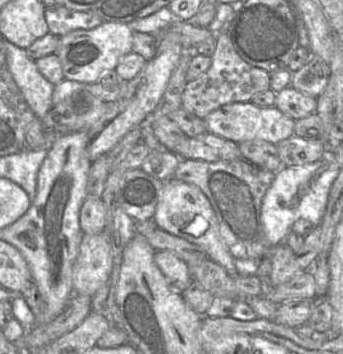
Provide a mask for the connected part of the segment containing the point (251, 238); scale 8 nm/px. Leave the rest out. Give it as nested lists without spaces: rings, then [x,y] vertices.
[[[245,159],[223,160],[208,162],[204,160],[181,160],[172,178],[198,186],[207,196],[215,211],[219,225],[220,235],[228,250],[234,258],[240,259],[262,259],[264,257],[271,261],[271,272],[269,275],[271,284],[279,286],[302,275],[305,272],[297,263],[296,253],[286,244],[270,245],[261,221],[261,205],[263,197],[271,186],[276,172],[261,168]]]

